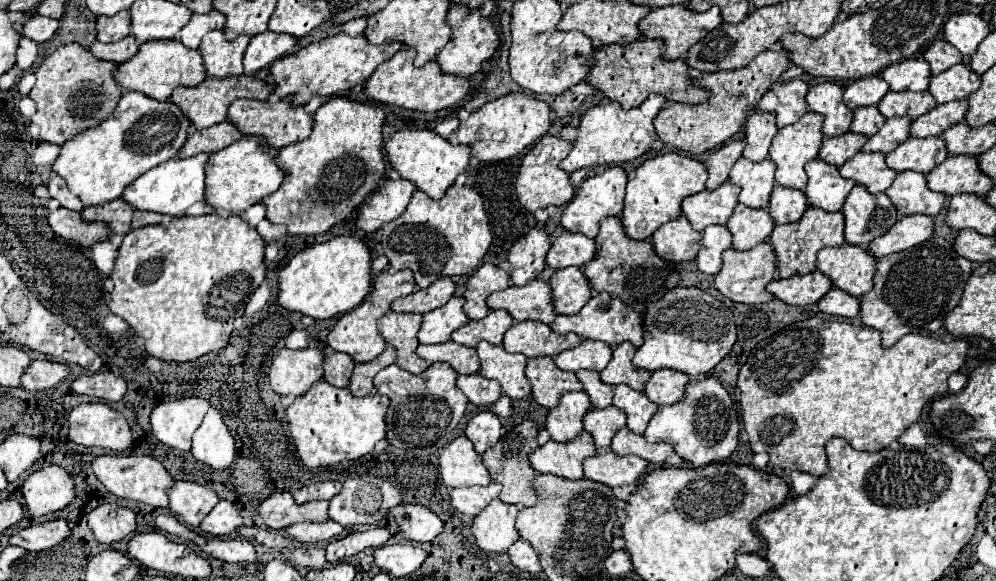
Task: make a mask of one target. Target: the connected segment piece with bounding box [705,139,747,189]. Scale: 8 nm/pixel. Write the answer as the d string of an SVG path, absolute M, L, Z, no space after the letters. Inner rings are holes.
M733 139L725 143L721 149L717 149L713 155L709 155L709 159L705 161L705 167L709 171L709 179L705 185L707 189L717 189L721 183L729 179L729 171L733 169L735 161L741 157L745 145L747 145L745 139Z

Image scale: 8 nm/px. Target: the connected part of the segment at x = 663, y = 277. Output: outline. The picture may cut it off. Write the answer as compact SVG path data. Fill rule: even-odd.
M621 217L603 219L595 243L597 243L597 255L593 257L591 263L583 267L583 273L587 275L595 291L611 293L631 309L645 313L649 303L655 303L657 299L661 299L669 289L679 287L681 275L677 271L677 265L661 259L655 253L651 241L639 241L639 239L627 237Z

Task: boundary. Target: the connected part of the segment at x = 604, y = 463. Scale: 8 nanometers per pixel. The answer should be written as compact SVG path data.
M605 453L585 459L585 477L605 483L609 487L639 485L647 473L649 463L639 457L621 457L617 453Z

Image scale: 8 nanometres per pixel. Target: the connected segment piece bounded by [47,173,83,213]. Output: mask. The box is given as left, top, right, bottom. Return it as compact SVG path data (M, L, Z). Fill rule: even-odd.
M51 173L51 181L49 181L49 195L53 199L57 199L61 203L61 207L67 207L67 209L73 209L73 211L83 211L83 203L79 197L75 197L69 189L67 189L67 183L63 177L59 177L57 173Z

